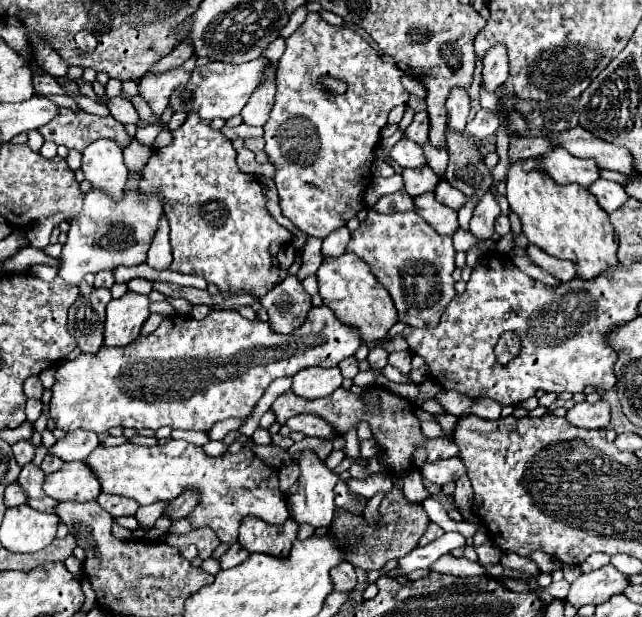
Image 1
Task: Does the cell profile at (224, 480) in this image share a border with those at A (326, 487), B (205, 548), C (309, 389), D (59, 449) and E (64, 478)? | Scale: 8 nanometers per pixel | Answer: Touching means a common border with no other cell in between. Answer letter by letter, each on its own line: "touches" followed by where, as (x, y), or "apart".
A: touches (288, 506)
B: touches (211, 529)
C: apart
D: touches (92, 451)
E: touches (95, 475)

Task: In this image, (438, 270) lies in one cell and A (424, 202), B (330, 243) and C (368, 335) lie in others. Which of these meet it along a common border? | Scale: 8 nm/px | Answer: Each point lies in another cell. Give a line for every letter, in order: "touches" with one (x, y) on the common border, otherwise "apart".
A: touches (431, 225)
B: touches (347, 242)
C: touches (377, 280)

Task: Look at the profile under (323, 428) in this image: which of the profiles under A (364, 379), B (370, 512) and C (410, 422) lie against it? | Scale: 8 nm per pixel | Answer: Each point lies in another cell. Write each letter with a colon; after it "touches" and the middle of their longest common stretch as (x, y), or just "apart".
A: apart
B: apart
C: touches (317, 415)

